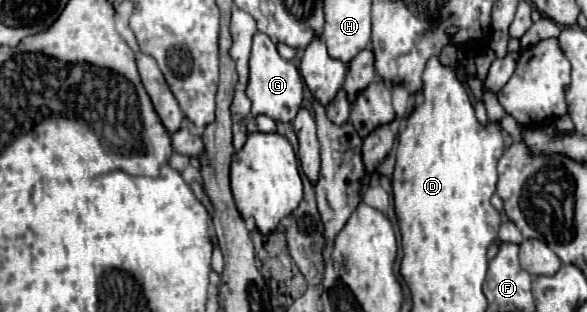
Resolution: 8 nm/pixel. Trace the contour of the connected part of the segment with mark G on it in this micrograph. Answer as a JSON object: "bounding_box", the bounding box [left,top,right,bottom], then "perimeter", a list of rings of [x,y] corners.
{"bounding_box":[246,31,304,121],"perimeter":[[[260,31],[254,35],[252,41],[252,57],[250,57],[250,81],[246,93],[252,101],[252,115],[268,115],[274,121],[292,121],[302,107],[304,99],[304,81],[296,67],[296,63],[286,61],[278,55],[276,45],[268,35]]]}

